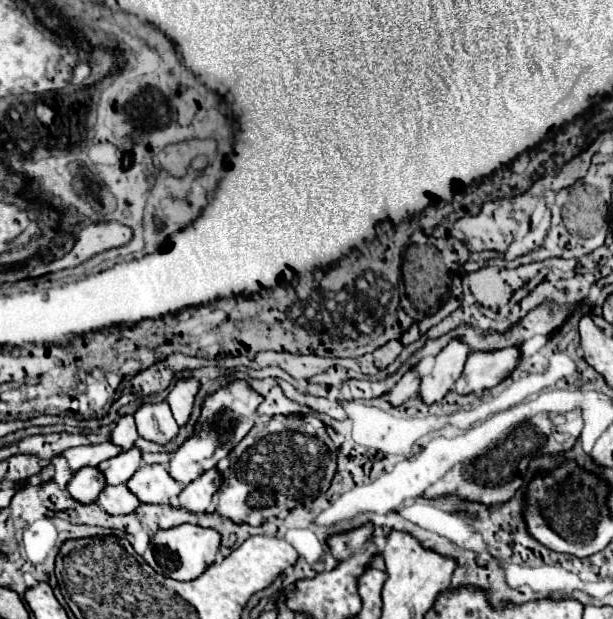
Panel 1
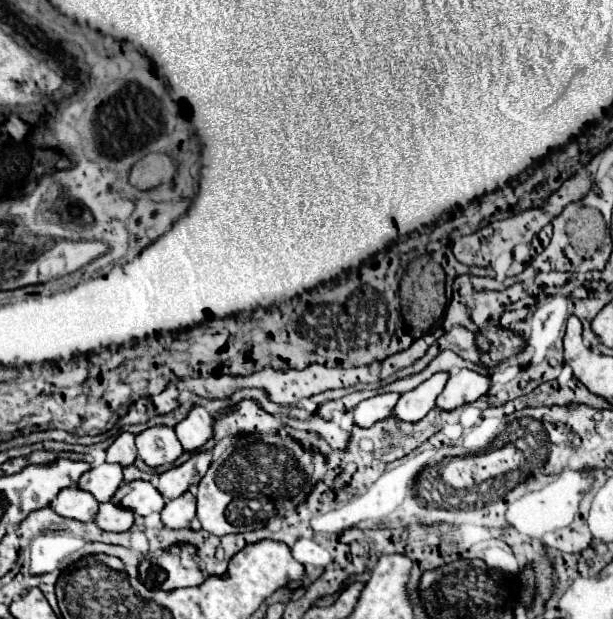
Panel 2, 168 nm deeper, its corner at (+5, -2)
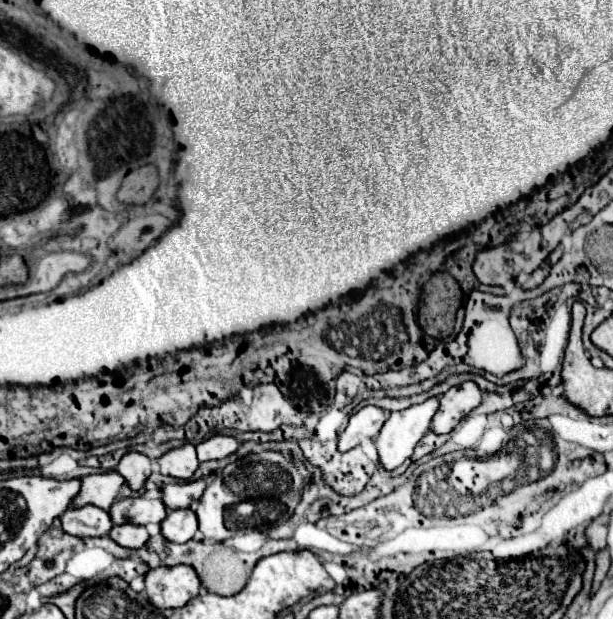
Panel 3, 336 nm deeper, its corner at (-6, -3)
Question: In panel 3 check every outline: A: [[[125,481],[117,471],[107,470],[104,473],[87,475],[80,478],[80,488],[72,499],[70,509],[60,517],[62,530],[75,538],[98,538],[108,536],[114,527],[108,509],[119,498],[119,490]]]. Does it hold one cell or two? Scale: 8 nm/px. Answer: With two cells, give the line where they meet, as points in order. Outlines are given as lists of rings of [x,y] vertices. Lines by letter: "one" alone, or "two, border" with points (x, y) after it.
A: two, border (70, 508), (92, 504), (107, 511)

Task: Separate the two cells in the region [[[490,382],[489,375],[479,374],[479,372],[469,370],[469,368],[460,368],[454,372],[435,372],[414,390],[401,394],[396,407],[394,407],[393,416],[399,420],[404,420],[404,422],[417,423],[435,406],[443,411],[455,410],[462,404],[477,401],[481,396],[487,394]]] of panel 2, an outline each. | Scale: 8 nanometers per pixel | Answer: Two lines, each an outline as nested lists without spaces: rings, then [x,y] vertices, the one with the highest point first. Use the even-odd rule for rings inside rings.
[[[469,368],[457,369],[448,377],[446,387],[436,399],[436,407],[451,411],[467,402],[477,401],[488,393],[490,382],[489,375],[479,374]]]
[[[451,371],[435,372],[414,390],[401,394],[394,407],[393,416],[410,423],[422,420],[432,408],[435,408],[436,399],[446,387],[451,373]]]

